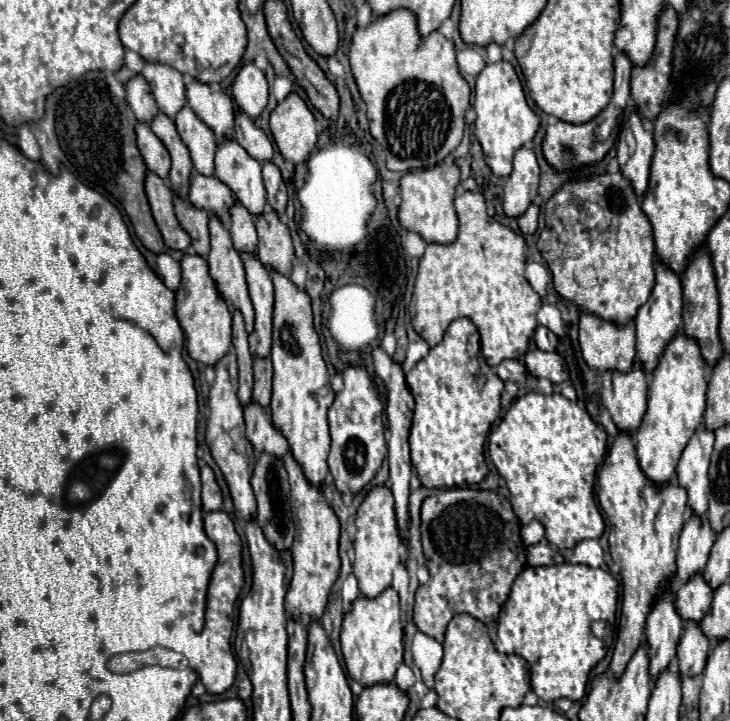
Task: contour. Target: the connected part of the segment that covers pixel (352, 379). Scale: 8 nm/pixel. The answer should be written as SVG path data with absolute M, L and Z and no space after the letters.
M348 366L344 370L344 390L336 394L336 400L328 410L332 438L328 466L330 474L334 476L334 486L340 494L358 494L382 466L382 460L386 456L382 416L384 404L364 366Z

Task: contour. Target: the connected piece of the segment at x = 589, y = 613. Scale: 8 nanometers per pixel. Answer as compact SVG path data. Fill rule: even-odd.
M584 564L556 566L526 566L514 580L508 602L502 606L497 623L497 650L518 654L528 660L532 672L532 690L544 702L558 698L582 700L590 670L606 656L604 642L590 630L592 622L606 620L614 624L618 608L616 578L602 570Z

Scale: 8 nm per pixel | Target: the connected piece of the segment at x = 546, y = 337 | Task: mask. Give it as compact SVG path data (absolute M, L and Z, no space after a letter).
M538 326L536 328L536 334L534 334L534 342L540 350L554 350L556 344L558 344L558 338L544 326Z

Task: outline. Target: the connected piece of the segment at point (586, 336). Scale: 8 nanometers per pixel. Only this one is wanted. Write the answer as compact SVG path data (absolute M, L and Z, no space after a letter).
M582 312L580 314L580 350L582 350L582 358L594 372L602 374L604 370L630 370L632 362L636 360L634 322L628 322L626 326L616 326L598 316Z

